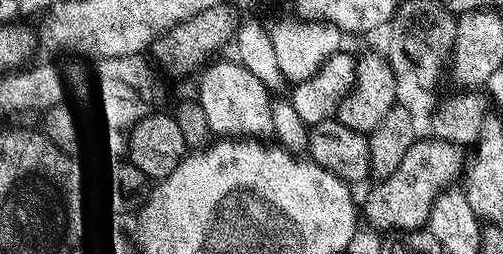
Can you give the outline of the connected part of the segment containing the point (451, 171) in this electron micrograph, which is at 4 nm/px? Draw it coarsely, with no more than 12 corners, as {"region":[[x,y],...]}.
{"region":[[419,138],[361,200],[383,233],[425,228],[463,148]]}

